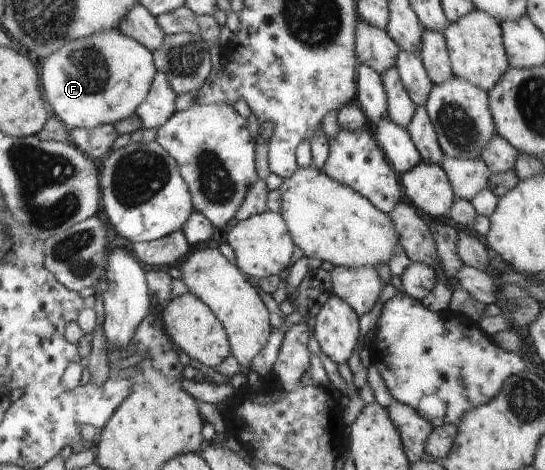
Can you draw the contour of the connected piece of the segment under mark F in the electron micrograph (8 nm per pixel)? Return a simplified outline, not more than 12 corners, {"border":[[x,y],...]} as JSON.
{"border":[[119,28],[40,62],[68,129],[134,115],[157,72]]}

